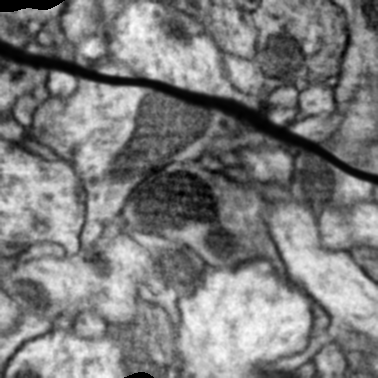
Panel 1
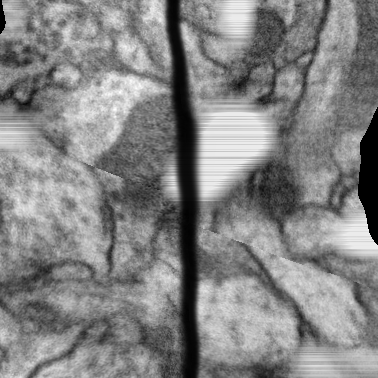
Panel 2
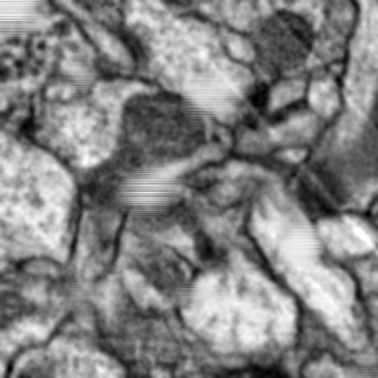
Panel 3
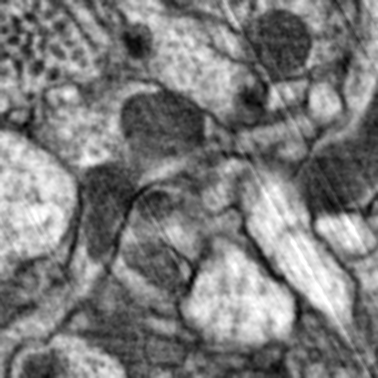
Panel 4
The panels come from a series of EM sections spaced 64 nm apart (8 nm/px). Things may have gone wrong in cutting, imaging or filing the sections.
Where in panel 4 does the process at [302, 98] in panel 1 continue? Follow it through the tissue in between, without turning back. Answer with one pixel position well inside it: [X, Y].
[325, 104]

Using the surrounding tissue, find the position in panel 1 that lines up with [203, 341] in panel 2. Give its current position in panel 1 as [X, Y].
[207, 342]

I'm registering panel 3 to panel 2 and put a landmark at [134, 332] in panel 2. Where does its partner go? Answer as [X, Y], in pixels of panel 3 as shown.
[94, 338]

